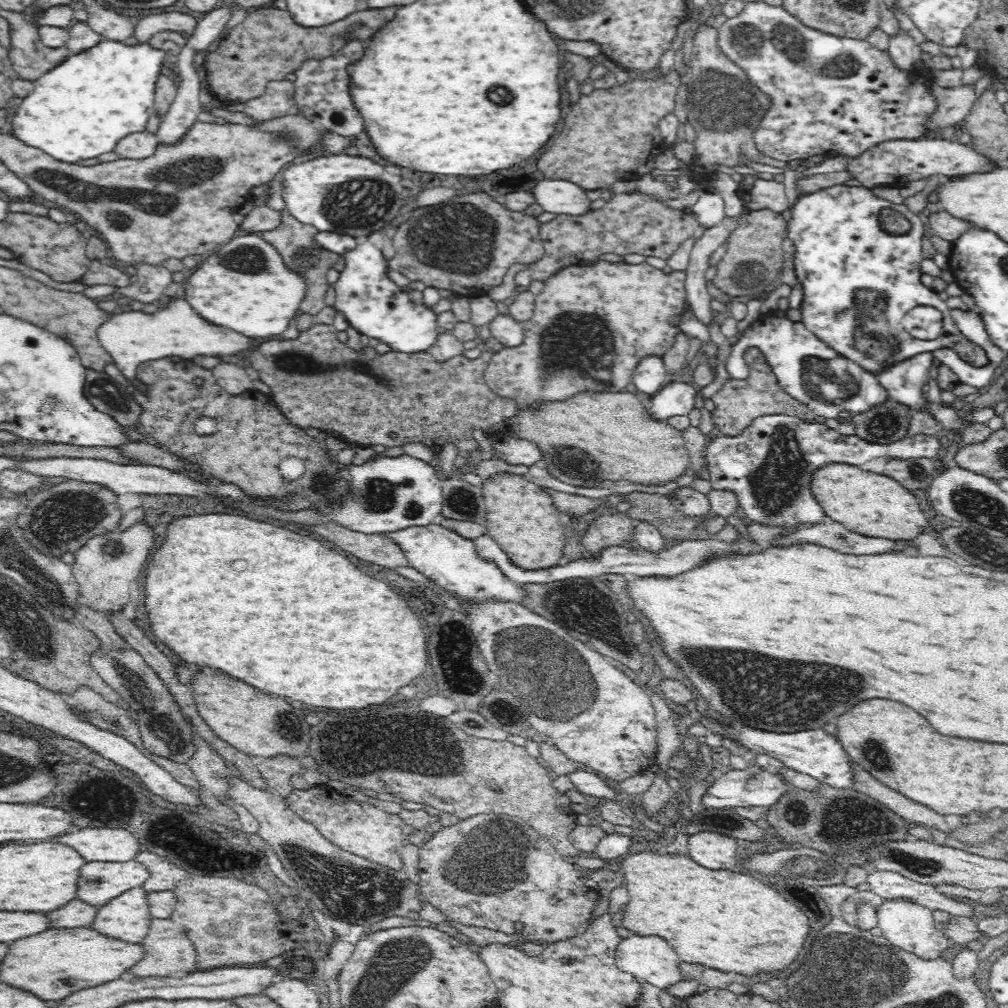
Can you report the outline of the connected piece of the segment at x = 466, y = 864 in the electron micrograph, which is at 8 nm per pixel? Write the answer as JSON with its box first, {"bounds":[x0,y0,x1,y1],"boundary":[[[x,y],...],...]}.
{"bounds":[419,815,599,944],"boundary":[[[476,815],[467,819],[460,819],[458,824],[442,828],[439,832],[434,833],[429,841],[419,845],[419,885],[424,898],[430,901],[434,908],[437,908],[447,920],[452,922],[460,922],[464,926],[476,926],[476,928],[488,928],[488,930],[498,930],[504,934],[522,934],[528,940],[540,940],[544,944],[563,941],[572,937],[577,937],[585,933],[591,921],[594,919],[593,912],[599,899],[599,891],[589,888],[580,880],[582,873],[575,864],[568,864],[568,860],[564,860],[562,855],[556,856],[556,851],[552,852],[551,848],[542,848],[540,844],[548,842],[526,825],[521,819],[516,819],[506,815],[485,816]]]}

